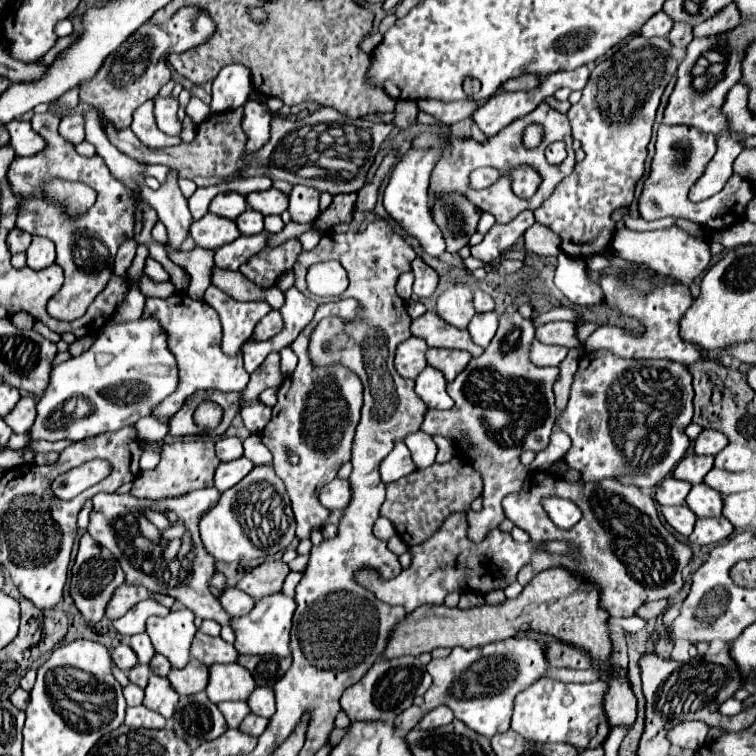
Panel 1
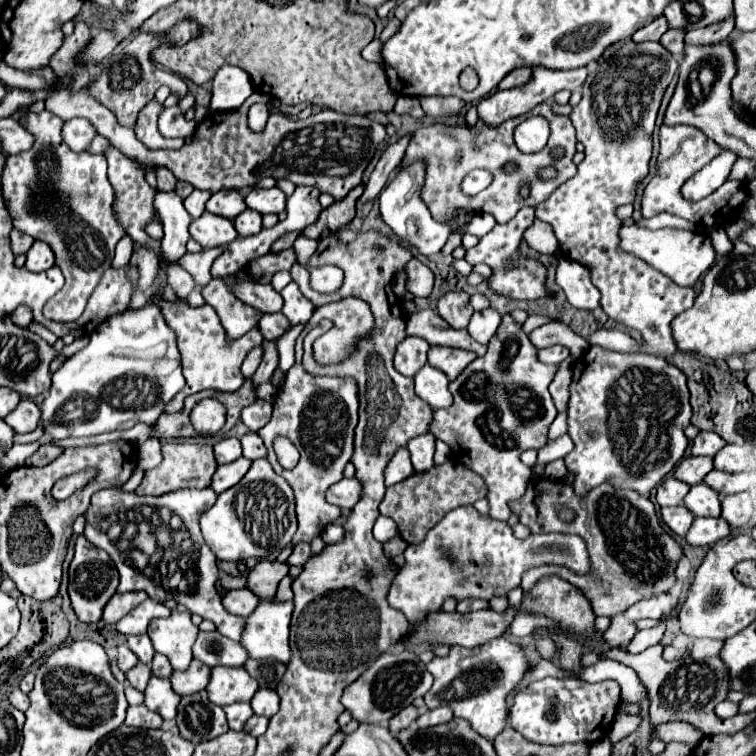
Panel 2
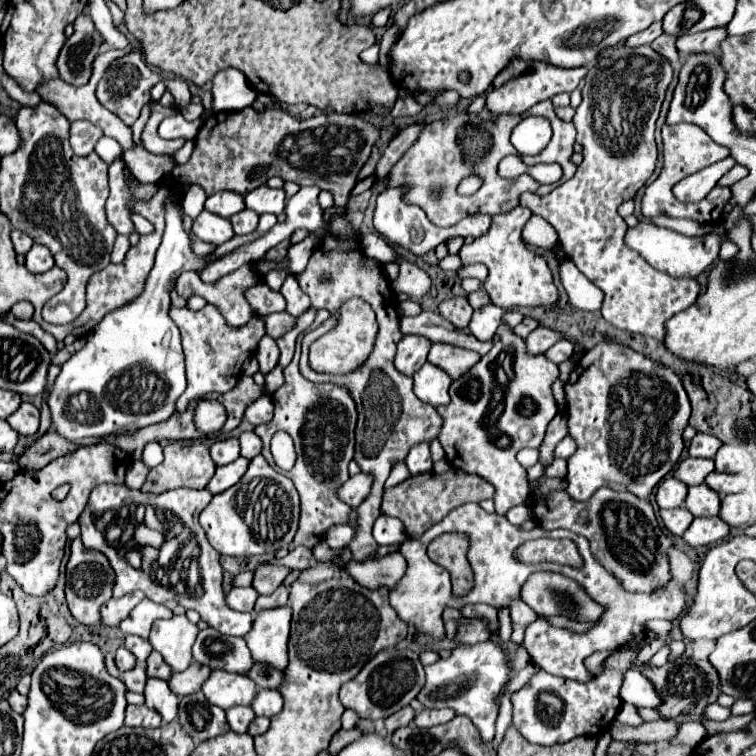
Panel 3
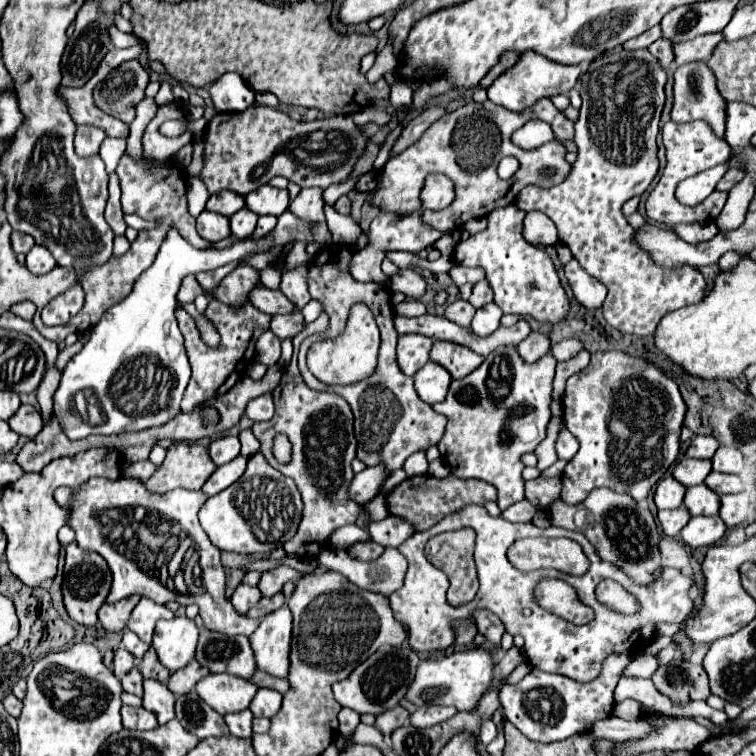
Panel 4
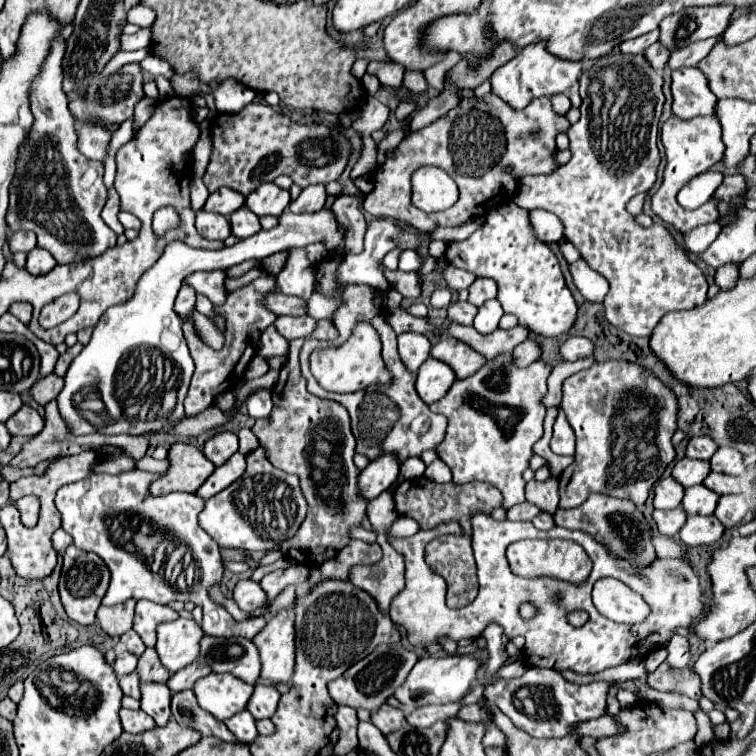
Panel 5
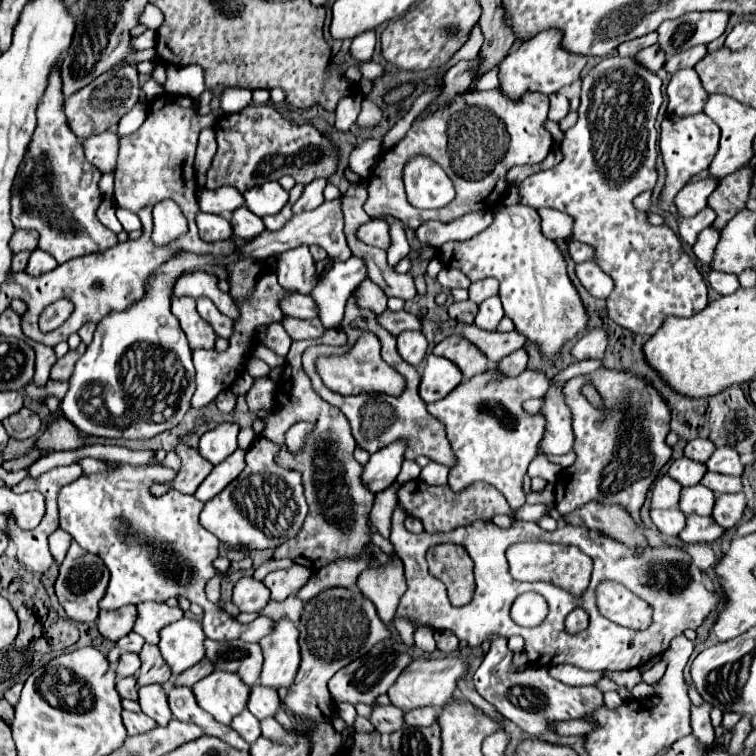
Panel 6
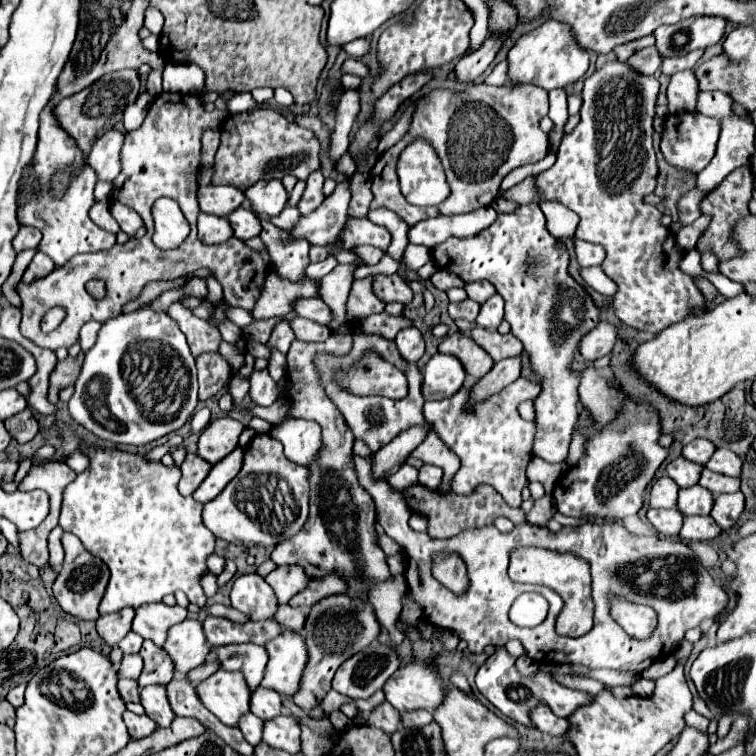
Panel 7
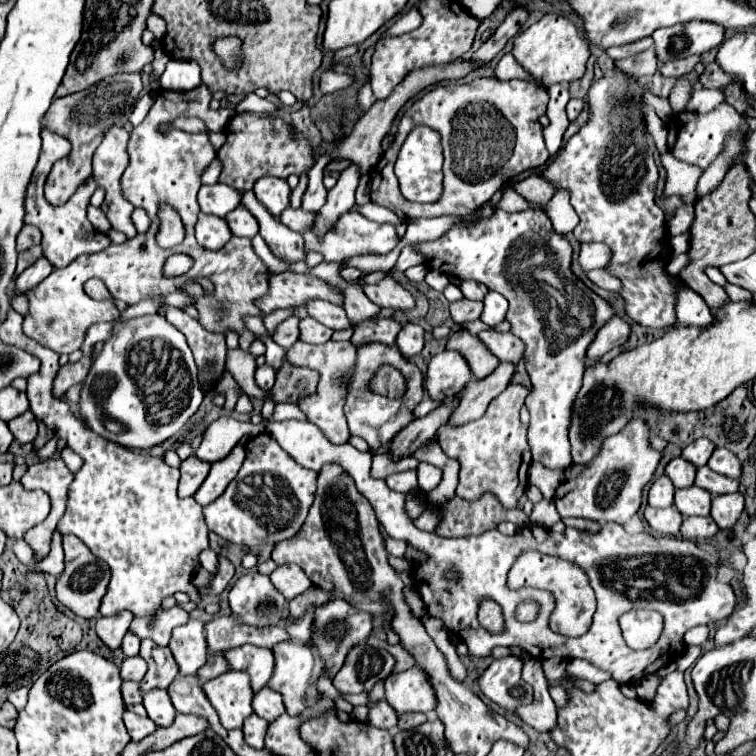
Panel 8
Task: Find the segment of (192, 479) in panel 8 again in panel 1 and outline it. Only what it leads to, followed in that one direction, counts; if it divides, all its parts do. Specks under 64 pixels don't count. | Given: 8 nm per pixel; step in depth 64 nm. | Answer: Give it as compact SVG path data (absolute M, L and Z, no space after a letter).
M194 440L194 442L172 442L164 444L162 448L162 460L154 470L140 472L132 484L130 494L136 498L148 498L148 500L162 500L172 496L184 496L192 490L214 486L214 472L218 468L220 460L214 454L214 442L208 440Z

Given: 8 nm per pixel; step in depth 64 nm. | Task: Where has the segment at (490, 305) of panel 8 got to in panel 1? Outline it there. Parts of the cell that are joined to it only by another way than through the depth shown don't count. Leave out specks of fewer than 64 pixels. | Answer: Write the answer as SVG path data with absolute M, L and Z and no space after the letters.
M484 312L484 314L476 314L470 324L468 324L468 332L474 340L474 344L486 348L490 344L490 340L494 338L498 328L498 316L496 312Z

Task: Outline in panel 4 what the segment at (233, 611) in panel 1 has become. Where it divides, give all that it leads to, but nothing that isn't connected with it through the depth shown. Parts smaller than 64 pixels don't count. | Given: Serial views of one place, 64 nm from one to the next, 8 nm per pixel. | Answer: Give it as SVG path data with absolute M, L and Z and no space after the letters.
M240 584L240 586L234 590L230 602L232 602L232 606L234 606L238 612L246 614L252 606L256 606L256 602L258 602L260 598L262 598L262 594L260 594L260 590L258 590L256 586Z

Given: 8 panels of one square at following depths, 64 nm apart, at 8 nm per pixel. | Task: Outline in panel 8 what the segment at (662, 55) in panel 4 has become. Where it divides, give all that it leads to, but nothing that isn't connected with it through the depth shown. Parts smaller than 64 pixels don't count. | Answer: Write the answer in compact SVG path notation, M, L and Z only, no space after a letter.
M648 48L640 54L634 54L630 58L624 58L624 60L618 60L616 66L626 72L628 76L634 76L634 78L644 78L644 76L650 76L658 70L658 60L656 60L656 52L654 48Z

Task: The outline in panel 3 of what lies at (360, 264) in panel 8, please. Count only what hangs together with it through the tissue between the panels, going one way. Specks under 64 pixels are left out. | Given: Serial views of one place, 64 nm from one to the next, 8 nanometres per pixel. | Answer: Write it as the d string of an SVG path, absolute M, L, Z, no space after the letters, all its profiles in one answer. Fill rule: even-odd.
M168 198L164 202L164 210L166 228L144 292L134 302L106 314L88 336L86 346L62 366L52 384L48 394L52 428L66 440L108 436L114 432L138 430L158 424L176 412L174 404L180 392L186 390L180 332L168 316L170 290L174 288L176 276L180 276L180 272L200 270L204 258L190 250L190 238L184 230L178 200ZM154 380L162 382L164 388L152 388Z

